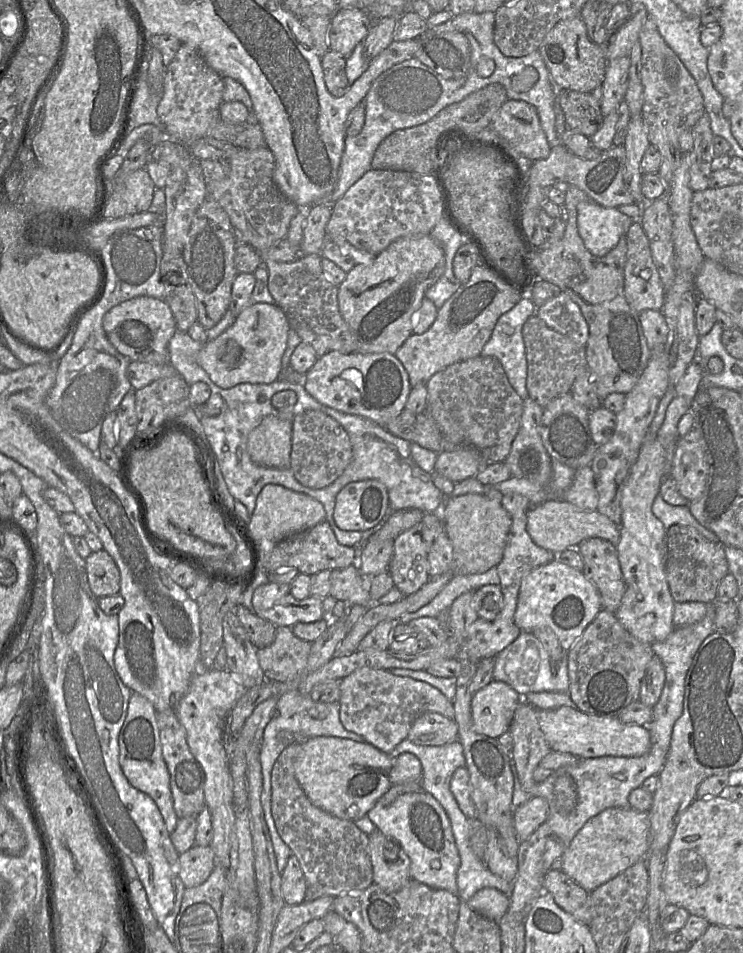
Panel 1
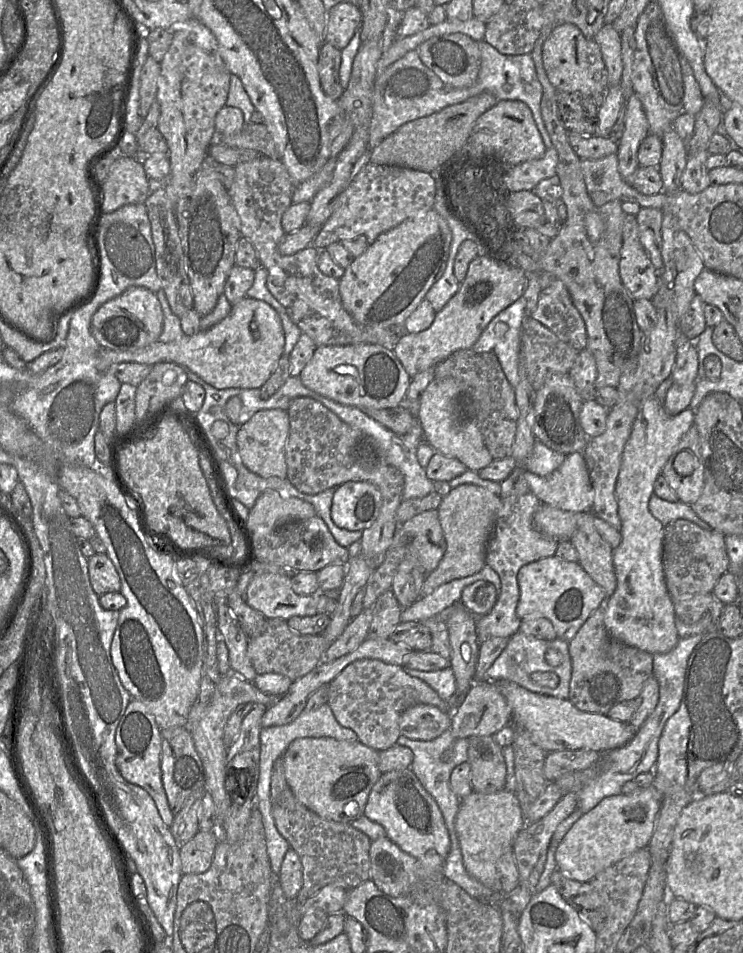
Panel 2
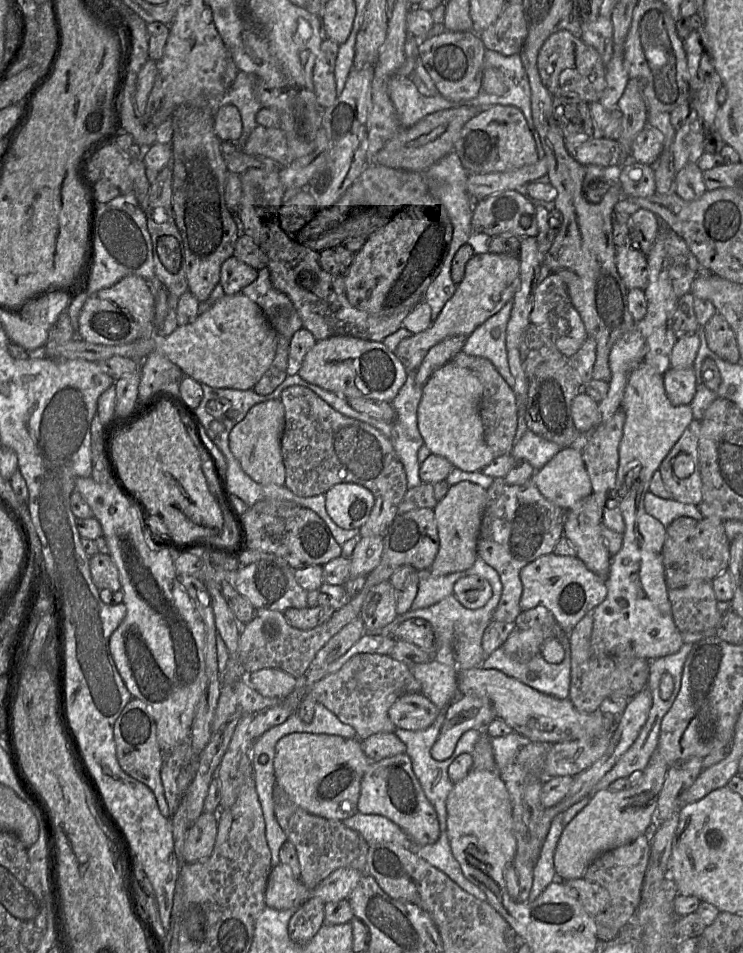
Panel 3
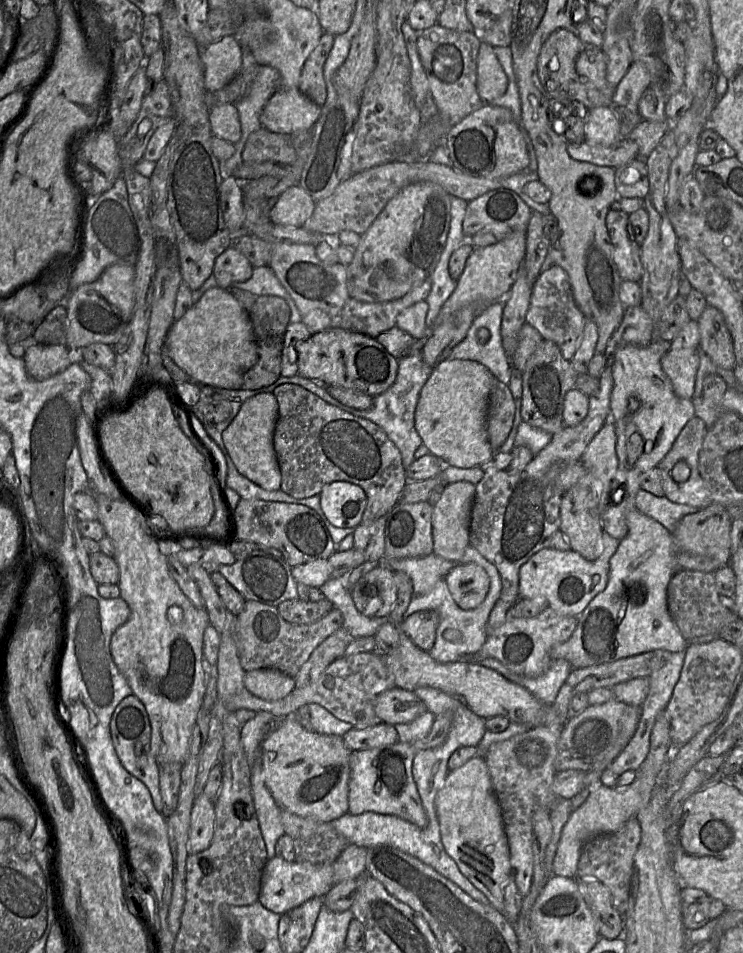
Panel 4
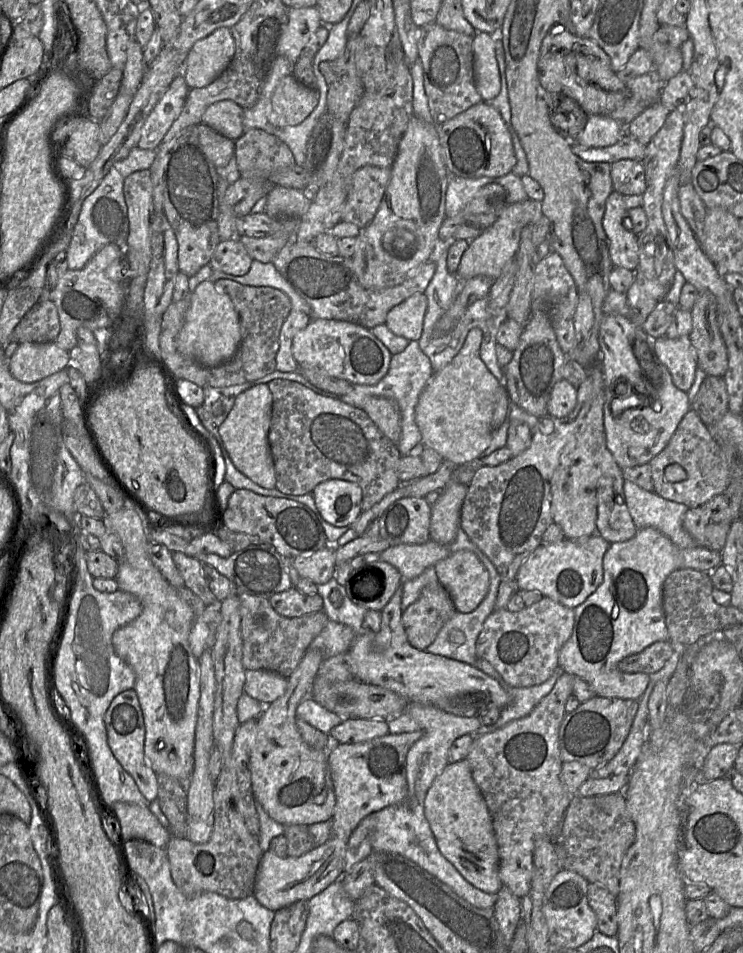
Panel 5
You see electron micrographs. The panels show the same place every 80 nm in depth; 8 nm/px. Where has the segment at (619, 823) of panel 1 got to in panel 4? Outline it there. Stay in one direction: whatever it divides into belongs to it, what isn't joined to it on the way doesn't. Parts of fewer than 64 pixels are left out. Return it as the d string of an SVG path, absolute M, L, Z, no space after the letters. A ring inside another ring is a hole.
M665 710L657 715L650 736L650 750L646 760L638 770L636 780L625 788L609 788L597 784L589 788L591 793L585 802L574 810L565 824L552 864L552 874L568 878L576 878L577 866L584 844L591 838L618 831L630 818L645 807L661 781L663 783L665 769L675 748L670 739L670 723Z

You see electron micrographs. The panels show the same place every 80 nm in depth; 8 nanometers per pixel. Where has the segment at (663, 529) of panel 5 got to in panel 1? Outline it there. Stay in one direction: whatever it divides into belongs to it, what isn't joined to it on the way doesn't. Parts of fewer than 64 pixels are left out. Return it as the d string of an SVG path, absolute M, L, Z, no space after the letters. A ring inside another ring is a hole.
M660 494L652 504L653 514L662 522L667 530L673 525L685 525L696 529L705 539L714 543L721 543L719 538L710 530L703 527L692 515L688 505L676 506L667 503Z

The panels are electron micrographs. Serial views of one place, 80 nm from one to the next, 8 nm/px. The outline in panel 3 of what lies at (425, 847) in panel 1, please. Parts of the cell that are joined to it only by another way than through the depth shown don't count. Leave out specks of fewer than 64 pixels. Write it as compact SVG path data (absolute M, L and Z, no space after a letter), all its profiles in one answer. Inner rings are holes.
M407 753L369 764L361 780L357 807L359 813L388 818L417 845L433 844L439 838L437 813L424 794Z

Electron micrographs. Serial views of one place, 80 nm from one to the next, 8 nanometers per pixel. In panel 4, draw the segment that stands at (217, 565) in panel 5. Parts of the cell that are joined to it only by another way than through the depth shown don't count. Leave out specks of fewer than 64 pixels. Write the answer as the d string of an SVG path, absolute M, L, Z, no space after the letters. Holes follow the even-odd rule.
M259 548L231 565L219 565L217 570L246 600L277 607L283 601L299 598L292 567L285 561L282 553L275 548Z

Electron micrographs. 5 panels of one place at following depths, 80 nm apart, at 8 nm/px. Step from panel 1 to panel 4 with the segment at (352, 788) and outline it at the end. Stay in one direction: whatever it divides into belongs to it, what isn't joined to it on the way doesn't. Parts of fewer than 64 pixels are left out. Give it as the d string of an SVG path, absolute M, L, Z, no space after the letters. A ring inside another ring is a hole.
M296 713L288 714L279 721L280 724L264 738L260 745L263 779L278 807L320 822L331 822L347 814L352 750L345 745L341 736L307 731L297 721Z

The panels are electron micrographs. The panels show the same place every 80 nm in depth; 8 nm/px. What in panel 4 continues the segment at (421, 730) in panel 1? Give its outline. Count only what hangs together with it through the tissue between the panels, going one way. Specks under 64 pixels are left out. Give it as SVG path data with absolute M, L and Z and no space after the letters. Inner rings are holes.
M394 687L382 692L375 700L375 713L382 723L409 723L427 711L414 691Z

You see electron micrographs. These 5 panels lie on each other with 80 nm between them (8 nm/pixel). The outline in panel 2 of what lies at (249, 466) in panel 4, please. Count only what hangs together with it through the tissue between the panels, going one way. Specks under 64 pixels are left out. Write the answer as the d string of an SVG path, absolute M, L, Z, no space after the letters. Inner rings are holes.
M265 409L256 412L237 433L237 448L245 467L263 477L287 477L285 447L289 436L289 416L283 409Z

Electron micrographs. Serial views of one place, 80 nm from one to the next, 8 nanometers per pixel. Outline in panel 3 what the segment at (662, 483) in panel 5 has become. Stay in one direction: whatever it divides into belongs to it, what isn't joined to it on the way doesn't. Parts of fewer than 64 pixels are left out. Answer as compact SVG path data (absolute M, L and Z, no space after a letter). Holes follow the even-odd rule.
M693 419L659 467L663 483L671 492L672 499L695 506L702 501L700 428L700 421Z

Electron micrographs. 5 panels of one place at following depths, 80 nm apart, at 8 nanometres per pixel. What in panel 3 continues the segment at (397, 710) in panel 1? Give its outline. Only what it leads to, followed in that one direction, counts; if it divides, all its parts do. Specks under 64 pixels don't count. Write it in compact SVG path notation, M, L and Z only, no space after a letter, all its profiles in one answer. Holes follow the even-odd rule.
M361 653L351 657L337 672L316 682L307 695L312 695L342 723L353 727L358 740L364 740L376 733L395 732L388 711L399 697L410 693L421 693L421 684L407 665L389 655Z

